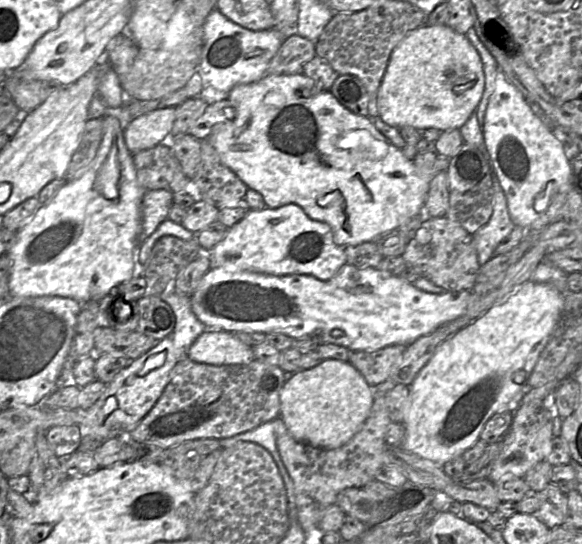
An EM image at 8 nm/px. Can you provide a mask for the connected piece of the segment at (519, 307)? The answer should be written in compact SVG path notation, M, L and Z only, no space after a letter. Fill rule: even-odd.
M528 280L476 321L443 342L411 384L402 448L442 467L472 447L480 439L488 420L507 409L514 396L527 385L558 322L563 300L564 295L551 284Z

